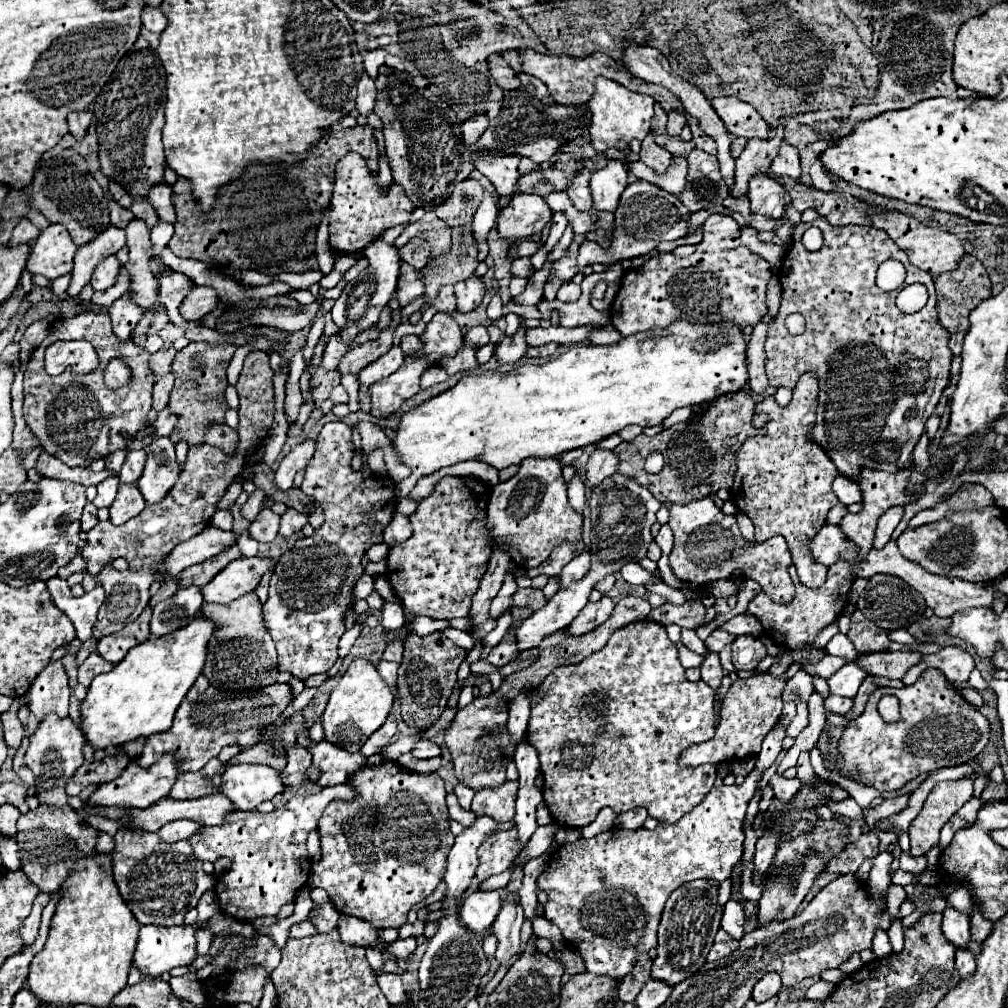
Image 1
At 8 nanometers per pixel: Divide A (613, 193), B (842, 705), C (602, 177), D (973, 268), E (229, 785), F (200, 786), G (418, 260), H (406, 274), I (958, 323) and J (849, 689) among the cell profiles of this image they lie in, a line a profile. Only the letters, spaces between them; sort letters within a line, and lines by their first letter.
A C
B
D I
E
F
G
H
J

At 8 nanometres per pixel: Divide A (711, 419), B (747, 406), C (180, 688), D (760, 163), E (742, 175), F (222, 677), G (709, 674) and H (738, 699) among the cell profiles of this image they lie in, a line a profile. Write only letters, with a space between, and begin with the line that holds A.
A B
C
D E
F
G
H

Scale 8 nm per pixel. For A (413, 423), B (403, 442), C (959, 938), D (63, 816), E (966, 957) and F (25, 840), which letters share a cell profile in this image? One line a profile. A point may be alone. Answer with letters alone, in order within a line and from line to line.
A B
C
D F
E

